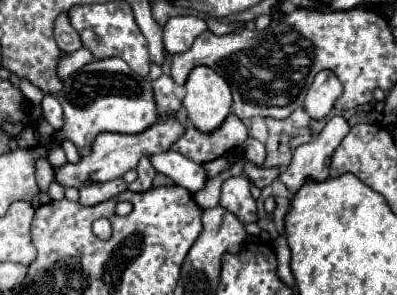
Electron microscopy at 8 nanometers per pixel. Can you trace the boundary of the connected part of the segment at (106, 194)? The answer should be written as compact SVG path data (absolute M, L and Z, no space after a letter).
M113 179L113 181L107 181L107 183L95 183L95 185L83 185L79 203L91 207L91 205L109 201L123 191L127 191L127 183L123 179Z

